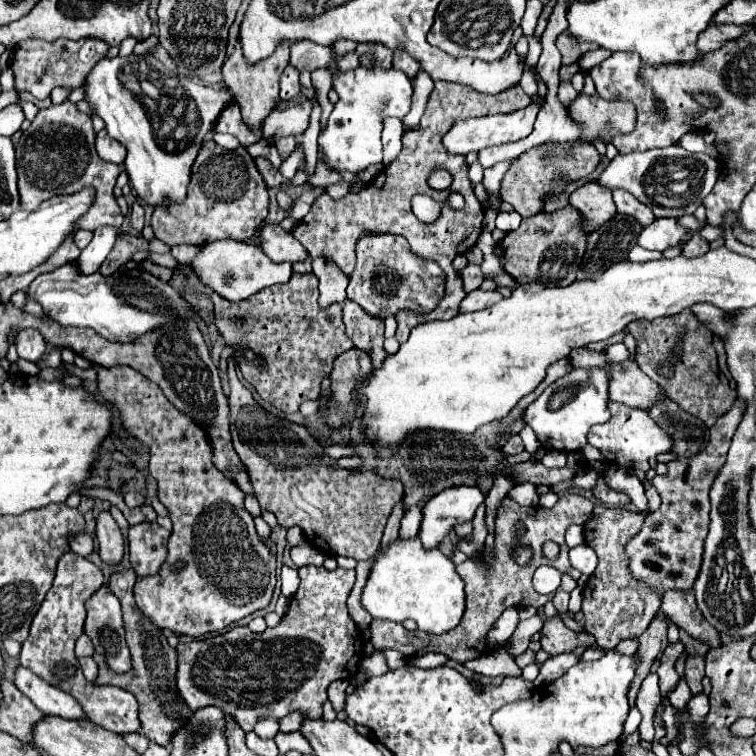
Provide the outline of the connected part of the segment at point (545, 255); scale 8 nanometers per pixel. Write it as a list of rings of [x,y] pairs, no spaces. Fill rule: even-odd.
[[[572,205],[554,211],[538,213],[534,217],[522,219],[518,231],[510,231],[494,249],[504,271],[516,283],[546,283],[546,285],[570,285],[576,281],[576,271],[580,267],[586,245],[586,233],[580,229],[580,215]]]

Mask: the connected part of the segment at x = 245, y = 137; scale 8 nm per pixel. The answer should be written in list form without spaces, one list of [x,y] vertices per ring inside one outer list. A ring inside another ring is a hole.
[[[236,103],[228,105],[228,107],[220,113],[220,117],[218,117],[216,125],[214,125],[214,131],[216,131],[216,133],[230,133],[230,135],[234,135],[234,137],[242,143],[242,147],[254,145],[254,143],[258,143],[258,141],[262,139],[262,127],[260,127],[258,131],[250,129],[250,127],[244,123],[244,119],[242,119],[240,105],[236,105]]]

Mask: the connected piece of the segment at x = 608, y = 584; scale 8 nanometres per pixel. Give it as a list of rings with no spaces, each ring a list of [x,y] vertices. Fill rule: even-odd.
[[[596,505],[594,517],[584,525],[586,545],[590,545],[600,559],[596,571],[590,575],[582,591],[584,629],[596,639],[598,647],[604,651],[614,649],[626,637],[640,637],[660,609],[660,595],[654,589],[650,589],[646,583],[634,579],[628,569],[626,543],[634,535],[638,535],[638,531],[642,529],[644,517],[646,513],[632,513],[620,507],[606,509],[602,505]]]

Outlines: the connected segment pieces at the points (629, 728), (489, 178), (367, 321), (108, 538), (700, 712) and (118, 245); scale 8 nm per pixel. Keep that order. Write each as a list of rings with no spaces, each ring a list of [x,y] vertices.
[[[634,707],[633,709],[630,709],[626,723],[624,724],[624,731],[619,739],[619,746],[622,747],[624,745],[624,739],[625,736],[633,733],[635,730],[638,729],[638,726],[641,722],[641,714],[639,710]]]
[[[504,161],[484,170],[482,183],[488,193],[494,193],[494,195],[500,193],[500,181],[508,171],[508,167],[510,167],[510,161]]]
[[[346,299],[342,305],[342,319],[346,325],[346,335],[354,341],[354,347],[368,351],[372,359],[372,369],[380,369],[386,357],[384,353],[384,321],[368,317],[360,305]]]
[[[102,511],[96,519],[98,555],[106,565],[120,565],[124,555],[124,537],[108,511]]]
[[[700,693],[688,701],[688,713],[690,713],[694,725],[700,725],[704,721],[704,717],[708,715],[708,711],[710,711],[710,703],[704,693]]]
[[[118,233],[114,249],[106,257],[106,261],[100,265],[100,273],[104,277],[114,275],[118,267],[126,265],[128,259],[136,251],[150,251],[150,253],[166,253],[170,247],[158,239],[144,239],[142,235],[128,235],[128,233]]]

